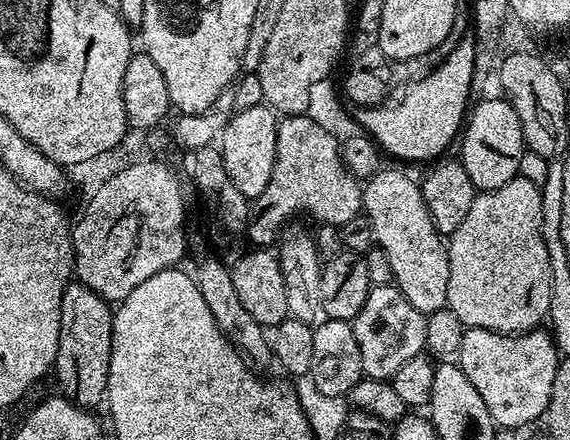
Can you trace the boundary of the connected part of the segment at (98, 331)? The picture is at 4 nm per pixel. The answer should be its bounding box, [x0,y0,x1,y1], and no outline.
[54,282,113,409]

